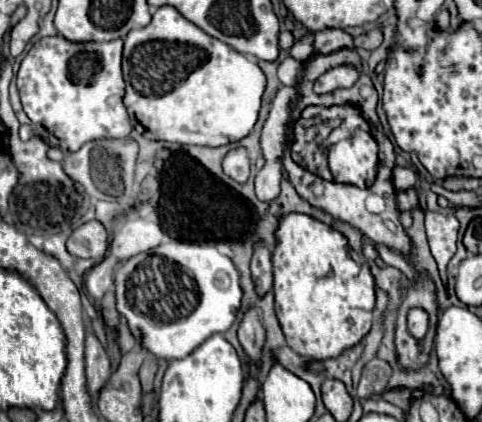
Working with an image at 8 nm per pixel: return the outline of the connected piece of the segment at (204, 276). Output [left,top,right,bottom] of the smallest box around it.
[114,241,242,361]

